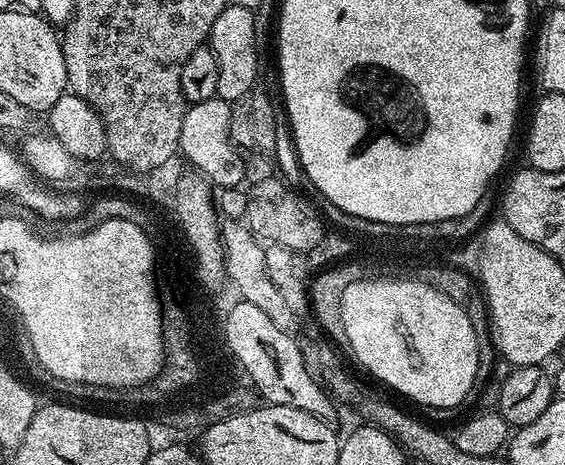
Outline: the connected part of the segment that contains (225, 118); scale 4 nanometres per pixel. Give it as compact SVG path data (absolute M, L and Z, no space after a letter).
M217 97L191 104L182 117L179 154L185 155L189 163L187 166L199 172L216 189L239 188L245 182L244 161L230 137L231 112L232 104Z

